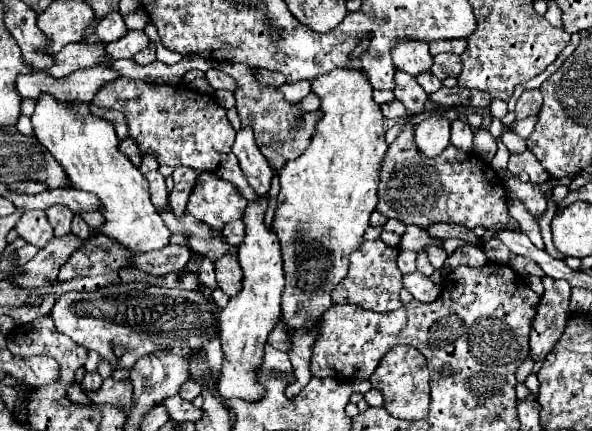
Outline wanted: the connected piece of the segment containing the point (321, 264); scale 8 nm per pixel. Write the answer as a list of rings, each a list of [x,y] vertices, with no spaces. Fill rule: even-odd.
[[[334,69],[332,73],[320,75],[320,79],[312,81],[312,91],[320,97],[322,105],[322,119],[316,127],[316,135],[312,137],[310,147],[296,159],[288,161],[286,167],[278,173],[280,175],[280,193],[278,193],[278,207],[272,221],[272,231],[278,235],[282,257],[284,257],[284,275],[286,275],[286,289],[282,295],[282,321],[286,329],[292,333],[288,357],[294,365],[294,383],[286,387],[288,399],[294,399],[308,381],[312,379],[310,359],[312,359],[312,345],[318,339],[320,317],[328,311],[334,301],[330,291],[346,277],[348,271],[348,257],[362,245],[364,231],[368,229],[368,221],[372,211],[376,209],[378,197],[376,187],[380,181],[380,163],[388,149],[384,141],[384,127],[382,127],[382,111],[380,105],[372,99],[372,87],[368,79],[360,71],[346,71]]]

